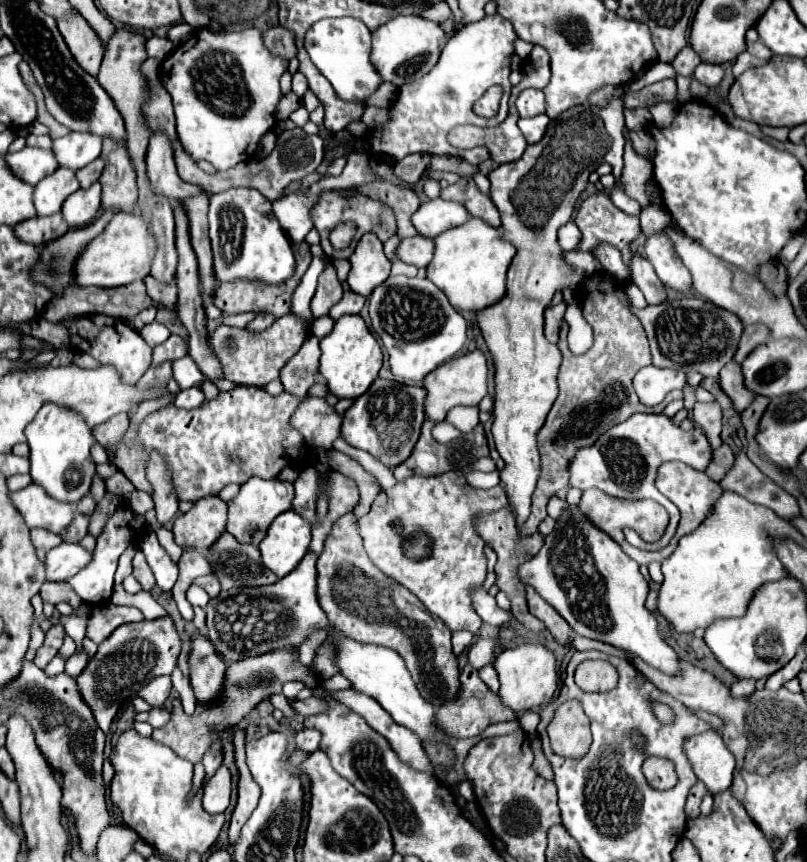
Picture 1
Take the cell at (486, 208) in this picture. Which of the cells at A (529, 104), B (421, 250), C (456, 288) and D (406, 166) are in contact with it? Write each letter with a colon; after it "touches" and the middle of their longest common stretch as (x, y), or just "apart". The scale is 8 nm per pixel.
A: apart
B: apart
C: touches (485, 222)
D: apart

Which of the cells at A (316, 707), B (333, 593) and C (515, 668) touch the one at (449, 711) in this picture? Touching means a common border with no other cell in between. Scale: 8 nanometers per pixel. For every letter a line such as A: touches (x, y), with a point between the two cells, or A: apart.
A: apart
B: touches (455, 695)
C: touches (505, 705)

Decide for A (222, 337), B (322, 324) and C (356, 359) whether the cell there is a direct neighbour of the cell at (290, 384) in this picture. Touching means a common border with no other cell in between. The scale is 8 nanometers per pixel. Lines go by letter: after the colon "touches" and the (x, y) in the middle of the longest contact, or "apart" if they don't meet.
A: touches (293, 355)
B: touches (314, 336)
C: touches (319, 359)

